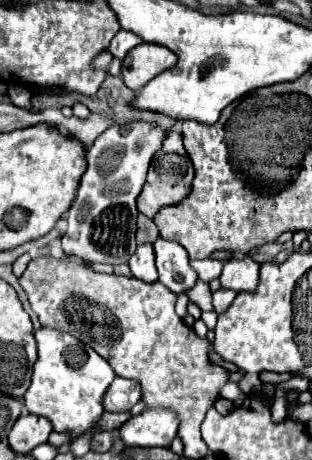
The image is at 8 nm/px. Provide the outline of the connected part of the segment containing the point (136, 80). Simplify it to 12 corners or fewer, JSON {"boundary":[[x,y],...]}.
{"boundary":[[139,44],[123,58],[121,78],[139,90],[175,66],[169,48]]}

